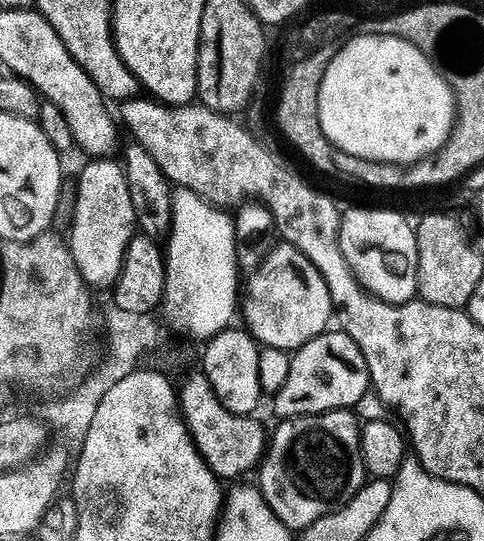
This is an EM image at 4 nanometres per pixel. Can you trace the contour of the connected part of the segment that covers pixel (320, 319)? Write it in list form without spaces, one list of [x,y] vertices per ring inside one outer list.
[[[277,243],[276,249],[272,248],[264,257],[258,271],[251,278],[252,280],[252,304],[243,305],[242,320],[246,325],[247,331],[253,340],[264,348],[277,348],[281,354],[295,354],[306,342],[318,338],[323,332],[329,331],[330,325],[334,320],[334,309],[332,306],[332,295],[322,278],[322,274],[306,258],[306,254],[299,252],[293,244]]]

